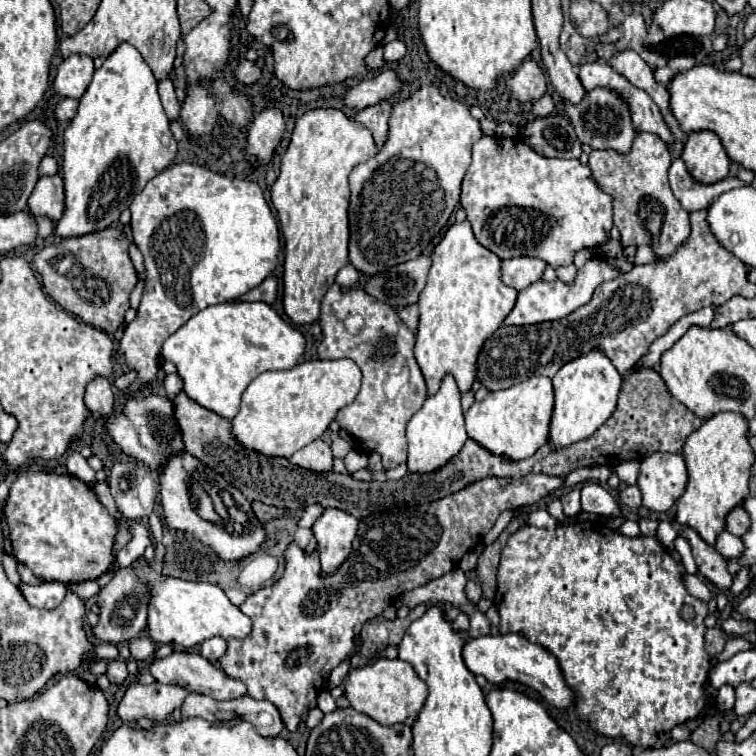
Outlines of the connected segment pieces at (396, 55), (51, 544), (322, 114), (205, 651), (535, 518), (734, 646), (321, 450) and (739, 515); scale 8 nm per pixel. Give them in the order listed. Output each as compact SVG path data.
M399 37L399 39L395 39L395 41L385 43L385 45L383 45L383 51L385 51L385 61L387 61L387 63L395 63L395 61L399 61L399 59L405 57L407 45L405 45L405 41Z
M23 473L19 481L9 489L9 497L3 507L3 533L5 533L5 551L15 555L19 563L25 563L39 579L51 583L59 581L65 585L97 579L103 575L115 555L115 519L109 511L97 501L93 489L71 475L53 475L53 473Z
M319 107L319 109L311 109L307 113L303 113L299 117L299 121L295 123L295 129L293 129L293 135L291 135L291 143L285 151L285 155L281 157L281 173L277 177L277 181L273 183L271 187L271 201L273 201L273 207L277 209L277 217L279 217L279 223L281 223L281 231L283 231L283 237L285 237L285 263L283 263L283 309L285 313L289 315L289 319L295 323L295 325L309 325L313 321L319 319L319 305L321 305L321 299L325 295L325 291L329 289L329 285L335 281L335 275L337 271L349 261L347 257L347 245L349 245L349 183L347 183L347 177L351 173L351 169L367 159L371 159L375 153L377 153L377 145L373 141L373 135L369 133L369 129L365 129L365 125L353 121L353 117L349 117L343 109L335 109L335 107Z
M213 637L213 639L207 639L201 643L201 655L213 665L223 657L225 649L227 649L227 643L221 637Z
M539 509L539 511L533 511L529 515L529 523L535 525L535 527L543 527L543 529L555 529L561 525L561 521L557 521L555 517L551 517L545 509Z
M735 637L735 639L731 639L731 641L725 645L725 651L721 653L721 661L729 659L731 655L735 655L735 653L739 653L739 651L745 651L745 649L753 649L753 643L745 641L745 639L741 639L741 637Z
M315 439L313 443L301 447L297 453L293 453L289 457L289 461L293 465L299 465L303 469L311 469L311 471L331 471L333 469L333 455L331 455L331 447L321 441L321 439Z
M733 507L725 519L725 531L741 537L749 527L749 515L743 507Z

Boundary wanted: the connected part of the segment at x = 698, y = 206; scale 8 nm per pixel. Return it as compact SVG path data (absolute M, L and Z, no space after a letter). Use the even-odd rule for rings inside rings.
M673 159L673 165L669 169L669 181L671 181L671 189L675 193L675 197L681 201L683 209L687 213L691 211L701 211L707 209L721 193L735 189L735 187L743 187L743 185L751 185L755 187L755 183L745 183L737 177L725 177L713 185L705 185L699 181L693 181L691 173L687 171L685 163L681 159Z

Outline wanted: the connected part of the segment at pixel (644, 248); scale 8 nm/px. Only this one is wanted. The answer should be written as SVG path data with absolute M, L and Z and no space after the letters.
M641 245L637 249L637 255L635 255L635 263L637 265L645 265L645 263L653 263L655 257L653 257L653 249L649 249L649 245Z

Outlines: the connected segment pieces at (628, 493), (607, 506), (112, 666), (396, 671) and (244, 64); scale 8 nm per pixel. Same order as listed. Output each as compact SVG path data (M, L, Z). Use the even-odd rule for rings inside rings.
M627 487L619 493L619 499L621 503L629 505L629 507L641 507L641 491L639 487Z
M585 483L581 489L581 507L587 513L597 513L605 517L621 517L621 507L615 497L597 483Z
M113 659L107 663L107 671L105 671L107 679L115 685L121 685L125 679L127 679L127 667L125 667L125 661L123 659Z
M379 657L371 665L349 671L345 681L345 695L351 701L353 709L373 717L381 725L413 725L419 709L427 699L427 685L421 681L421 677L417 677L415 669L407 661Z
M241 61L239 67L235 69L235 77L237 77L241 83L247 83L247 85L259 81L259 79L261 79L261 73L263 73L263 71L261 71L261 67L259 67L255 61Z

